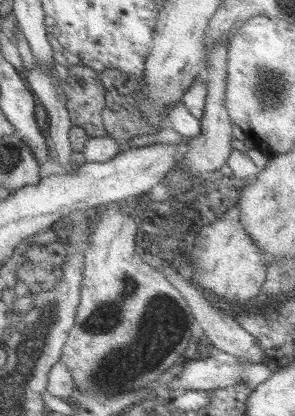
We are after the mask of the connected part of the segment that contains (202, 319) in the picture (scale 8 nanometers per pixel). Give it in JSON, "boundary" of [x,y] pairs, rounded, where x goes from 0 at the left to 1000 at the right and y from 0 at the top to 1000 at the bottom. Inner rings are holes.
{"boundary":[[[532,644],[539,659],[593,690],[610,709],[624,716],[624,724],[634,728],[641,750],[654,762],[661,779],[675,779],[681,788],[681,803],[692,808],[715,837],[732,844],[759,846],[776,851],[776,856],[797,861],[827,861],[851,873],[905,873],[912,870],[908,856],[881,839],[881,832],[871,832],[864,815],[824,788],[803,781],[803,772],[776,762],[773,757],[756,755],[749,743],[722,738],[692,714],[681,700],[661,695],[654,683],[641,688],[607,659],[580,654],[569,644]]]}

